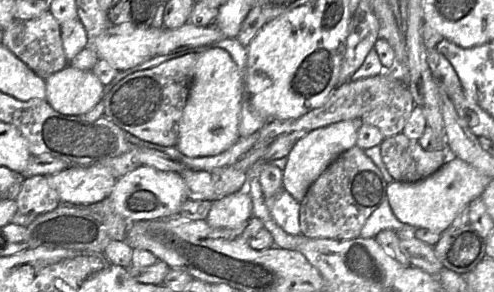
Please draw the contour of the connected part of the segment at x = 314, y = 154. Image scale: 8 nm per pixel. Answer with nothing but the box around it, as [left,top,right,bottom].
[283,120,361,202]

